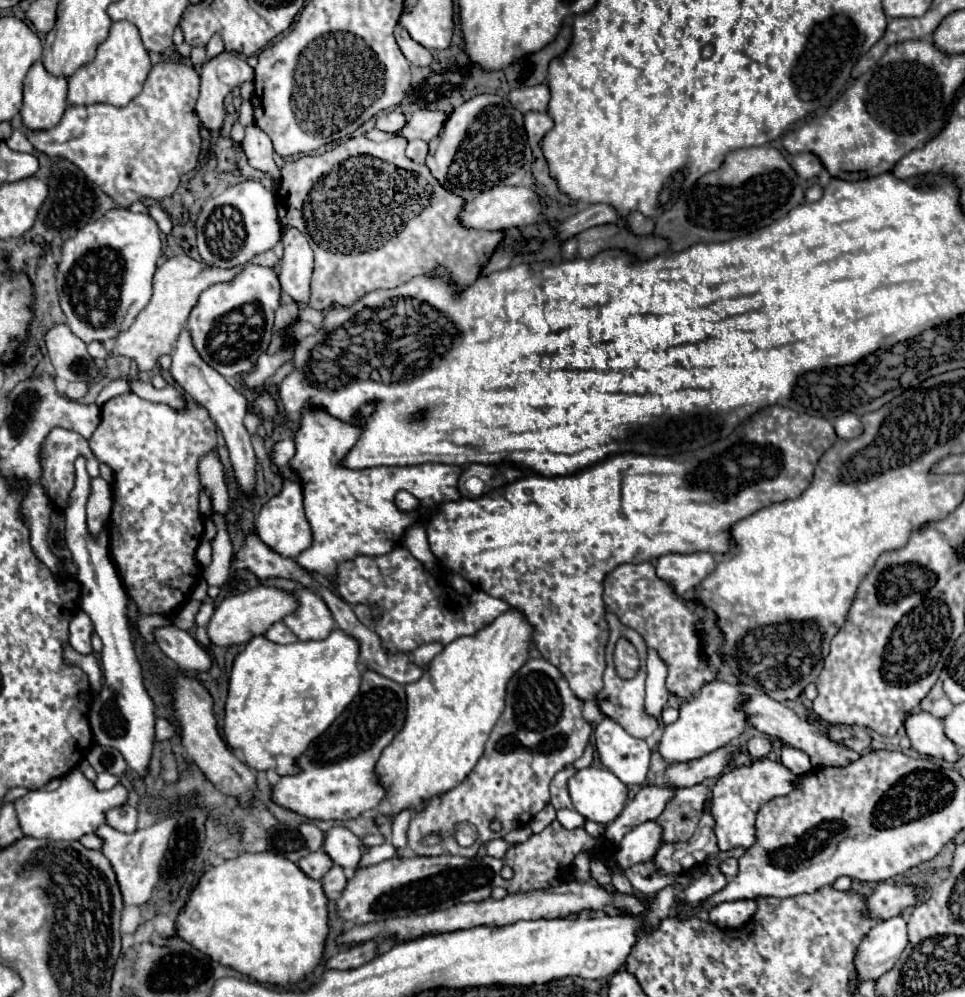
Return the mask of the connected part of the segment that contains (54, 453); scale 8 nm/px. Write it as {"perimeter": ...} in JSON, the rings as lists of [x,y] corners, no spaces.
{"perimeter":[[[55,428],[43,444],[43,478],[41,484],[57,508],[65,508],[75,480],[75,460],[85,454],[93,460],[89,444],[77,432]]]}

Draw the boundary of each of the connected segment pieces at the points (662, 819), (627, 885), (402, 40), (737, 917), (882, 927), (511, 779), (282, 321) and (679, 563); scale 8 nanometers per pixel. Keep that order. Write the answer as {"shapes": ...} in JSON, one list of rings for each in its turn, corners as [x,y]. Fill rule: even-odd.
{"shapes":[[[[697,784],[685,790],[675,790],[673,798],[667,802],[665,810],[657,818],[657,824],[663,828],[661,844],[687,842],[691,838],[703,814],[707,796],[709,788],[705,784]]],[[[623,872],[613,874],[613,876],[611,876],[611,884],[613,884],[613,888],[615,888],[617,892],[623,892],[623,894],[633,894],[633,892],[635,892],[635,888],[631,886],[631,882],[627,880],[627,876],[625,876]]],[[[397,24],[395,27],[395,39],[399,44],[399,48],[401,48],[401,52],[403,52],[403,56],[413,66],[429,66],[431,64],[431,60],[433,60],[431,58],[431,50],[423,48],[419,42],[415,42],[401,24]]],[[[735,900],[715,906],[707,916],[719,928],[739,928],[755,914],[755,900]]],[[[901,916],[875,924],[855,952],[857,980],[877,980],[889,972],[907,946],[907,922]]],[[[545,658],[527,660],[507,684],[505,710],[499,716],[503,724],[495,724],[477,766],[457,788],[433,798],[423,812],[413,814],[407,832],[413,854],[475,856],[481,844],[503,838],[511,830],[529,824],[533,816],[547,806],[549,782],[555,772],[581,758],[589,744],[593,726],[581,718],[581,708],[583,702],[571,692],[567,680],[551,662]],[[493,818],[501,820],[501,832],[489,830]],[[459,822],[471,822],[479,830],[479,840],[469,848],[459,846],[455,840],[455,826]],[[429,834],[441,836],[441,842],[425,846],[423,838]]],[[[291,302],[291,304],[281,304],[281,308],[275,312],[275,330],[279,328],[285,328],[289,324],[293,324],[297,320],[297,304]]],[[[695,552],[695,554],[665,554],[657,560],[657,576],[667,582],[669,586],[673,586],[675,594],[683,596],[687,590],[693,590],[707,574],[711,574],[715,568],[715,558],[707,552]]]]}

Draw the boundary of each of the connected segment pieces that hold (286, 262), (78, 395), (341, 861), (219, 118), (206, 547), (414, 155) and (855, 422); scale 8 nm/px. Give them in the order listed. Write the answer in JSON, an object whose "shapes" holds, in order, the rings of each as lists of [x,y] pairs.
{"shapes":[[[[297,228],[283,230],[283,244],[285,244],[285,256],[279,270],[281,290],[289,294],[297,304],[301,304],[299,306],[301,310],[307,310],[307,318],[303,320],[311,322],[315,328],[321,328],[323,314],[305,306],[311,296],[311,272],[313,272],[311,246]]],[[[69,382],[65,394],[69,400],[81,400],[87,394],[87,388],[89,388],[87,382]]],[[[335,826],[329,832],[325,832],[323,850],[333,860],[333,864],[341,866],[347,872],[355,872],[365,846],[351,830],[343,826]]],[[[223,52],[213,60],[207,60],[201,66],[201,92],[195,104],[195,114],[199,118],[199,128],[201,124],[217,132],[223,126],[225,118],[225,108],[223,100],[225,96],[235,88],[241,86],[245,80],[253,78],[253,68],[245,62],[245,58]]],[[[203,540],[197,548],[197,560],[199,564],[203,564],[203,570],[211,564],[211,542],[209,540]]],[[[411,140],[409,146],[407,146],[407,158],[411,158],[417,164],[423,164],[425,162],[427,152],[429,152],[429,146],[423,140]]],[[[845,412],[843,416],[839,416],[833,426],[835,426],[835,432],[839,438],[857,438],[863,432],[861,420],[851,412]]]]}

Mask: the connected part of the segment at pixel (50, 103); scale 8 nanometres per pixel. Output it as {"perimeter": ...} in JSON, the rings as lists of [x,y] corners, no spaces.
{"perimeter":[[[37,60],[25,78],[23,92],[23,126],[27,130],[53,128],[67,108],[67,78],[45,70],[43,60]]]}

